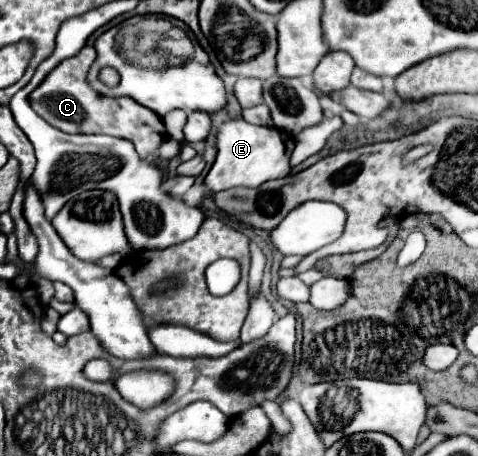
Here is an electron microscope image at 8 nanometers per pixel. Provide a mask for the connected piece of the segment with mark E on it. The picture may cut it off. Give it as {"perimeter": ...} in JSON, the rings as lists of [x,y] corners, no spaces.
{"perimeter":[[[243,119],[227,121],[219,127],[219,153],[211,167],[211,171],[205,177],[205,185],[211,193],[229,189],[225,185],[237,185],[237,187],[259,187],[265,181],[281,179],[291,175],[291,153],[295,149],[295,143],[291,135],[277,127],[259,127],[251,125]]]}

